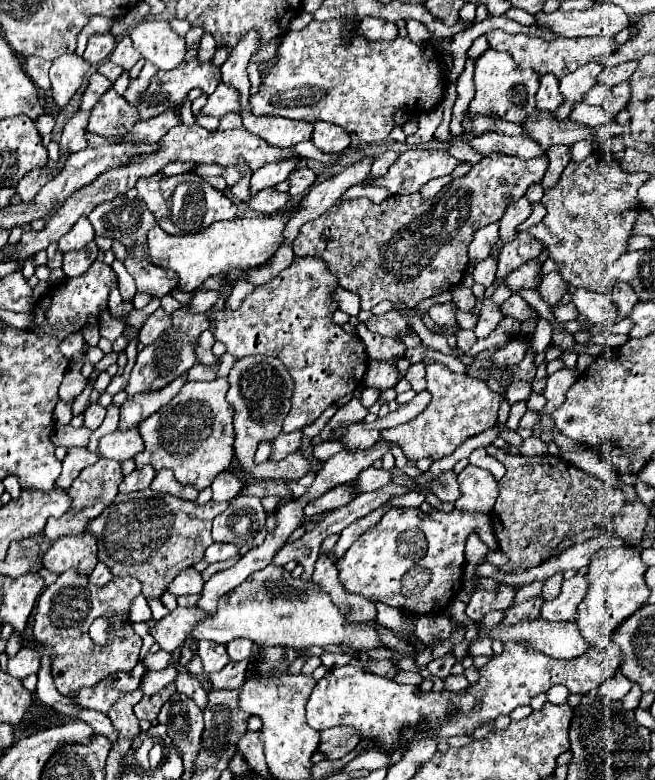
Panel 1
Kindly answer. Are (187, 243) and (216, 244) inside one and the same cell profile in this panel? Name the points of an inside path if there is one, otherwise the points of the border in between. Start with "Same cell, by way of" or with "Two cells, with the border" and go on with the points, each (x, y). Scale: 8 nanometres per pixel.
Same cell, by way of (202, 241)

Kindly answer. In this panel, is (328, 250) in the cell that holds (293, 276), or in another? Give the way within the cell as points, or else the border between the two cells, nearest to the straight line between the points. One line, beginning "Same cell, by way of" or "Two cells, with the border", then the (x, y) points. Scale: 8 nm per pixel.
Two cells, with the border (295, 257), (322, 257), (322, 259), (324, 259), (324, 261), (326, 262), (328, 269), (334, 274), (334, 277), (337, 277), (339, 286)

